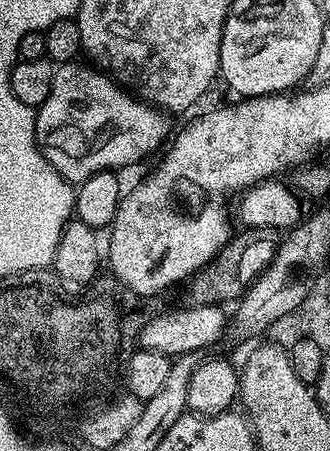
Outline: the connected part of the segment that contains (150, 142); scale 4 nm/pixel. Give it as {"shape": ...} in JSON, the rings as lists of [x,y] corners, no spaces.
{"shape":[[[72,62],[55,69],[55,77],[53,78],[53,90],[49,90],[49,98],[45,98],[45,102],[35,113],[35,140],[39,144],[39,152],[53,166],[53,170],[57,170],[57,174],[61,174],[61,178],[65,178],[68,184],[78,186],[87,180],[94,172],[105,172],[108,170],[120,170],[126,164],[131,164],[134,160],[139,160],[146,154],[150,148],[155,148],[163,140],[163,135],[167,132],[168,117],[162,111],[156,110],[154,107],[148,106],[146,103],[140,102],[132,93],[124,90],[120,85],[116,84],[106,72],[92,66],[87,62]]]}

